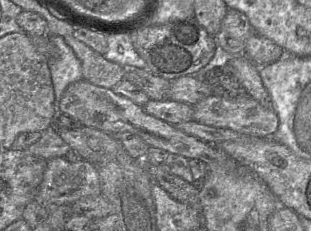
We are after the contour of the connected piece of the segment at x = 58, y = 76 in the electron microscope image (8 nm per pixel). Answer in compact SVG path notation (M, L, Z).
M49 36L49 40L55 46L55 55L48 58L48 66L55 95L55 106L58 110L58 103L66 88L71 83L82 80L82 69L79 59L62 37Z

